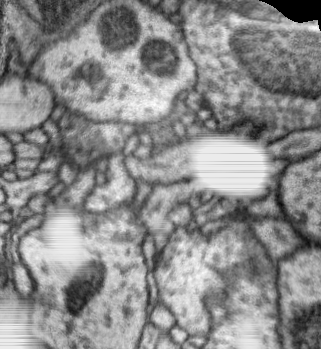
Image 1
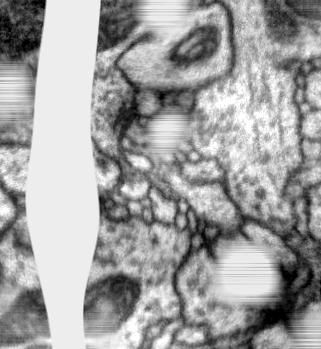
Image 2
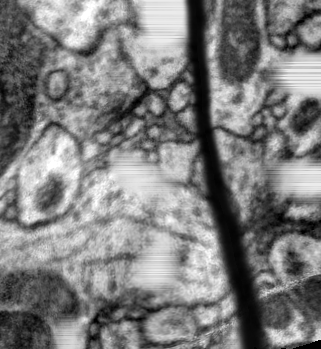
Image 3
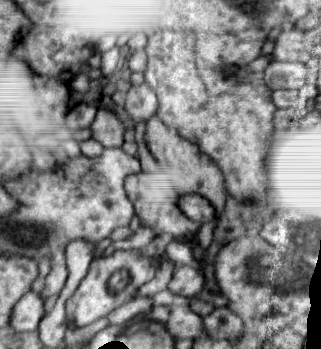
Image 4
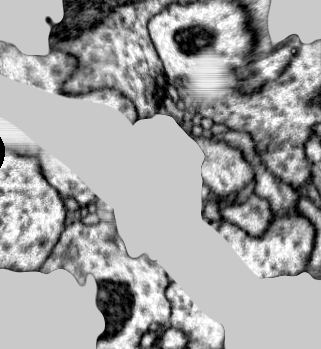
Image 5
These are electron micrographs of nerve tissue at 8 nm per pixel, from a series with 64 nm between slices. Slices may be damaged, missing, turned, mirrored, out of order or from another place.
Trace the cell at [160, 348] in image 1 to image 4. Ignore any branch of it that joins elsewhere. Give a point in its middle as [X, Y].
[25, 315]

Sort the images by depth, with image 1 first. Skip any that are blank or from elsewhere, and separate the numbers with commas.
1, 5, 2, 3, 4

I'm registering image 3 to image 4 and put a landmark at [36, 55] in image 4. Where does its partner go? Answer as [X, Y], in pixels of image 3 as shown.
[121, 62]

